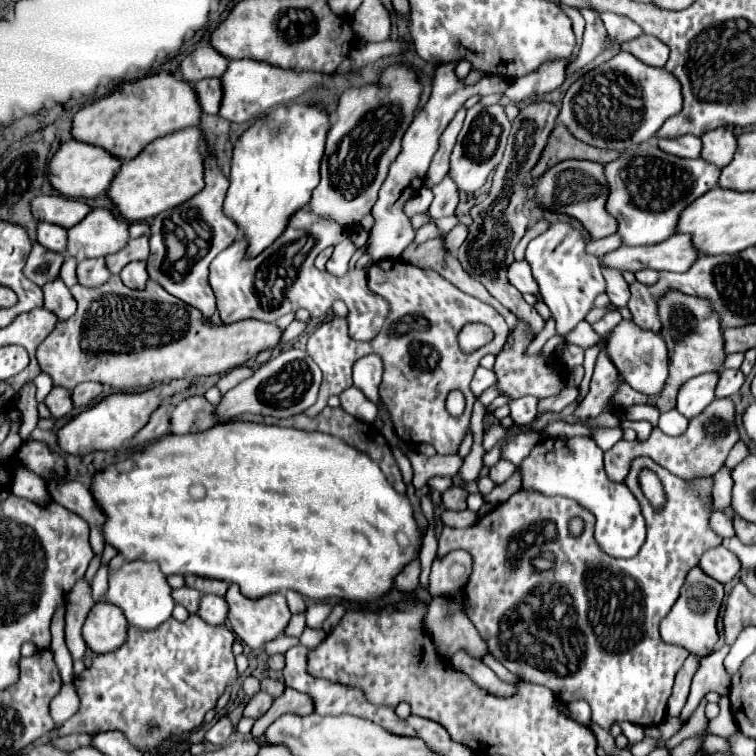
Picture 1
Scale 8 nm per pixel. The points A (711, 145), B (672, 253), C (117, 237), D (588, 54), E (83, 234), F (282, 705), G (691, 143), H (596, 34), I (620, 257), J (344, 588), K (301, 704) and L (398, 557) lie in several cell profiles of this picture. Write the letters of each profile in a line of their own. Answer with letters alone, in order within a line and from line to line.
A
B I
C E
D H
F K
G
J L

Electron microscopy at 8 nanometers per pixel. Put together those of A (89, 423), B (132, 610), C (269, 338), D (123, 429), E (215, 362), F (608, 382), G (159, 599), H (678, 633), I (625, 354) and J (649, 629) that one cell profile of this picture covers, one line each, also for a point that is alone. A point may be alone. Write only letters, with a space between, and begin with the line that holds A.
A D
B G
C E
F
H
I
J

